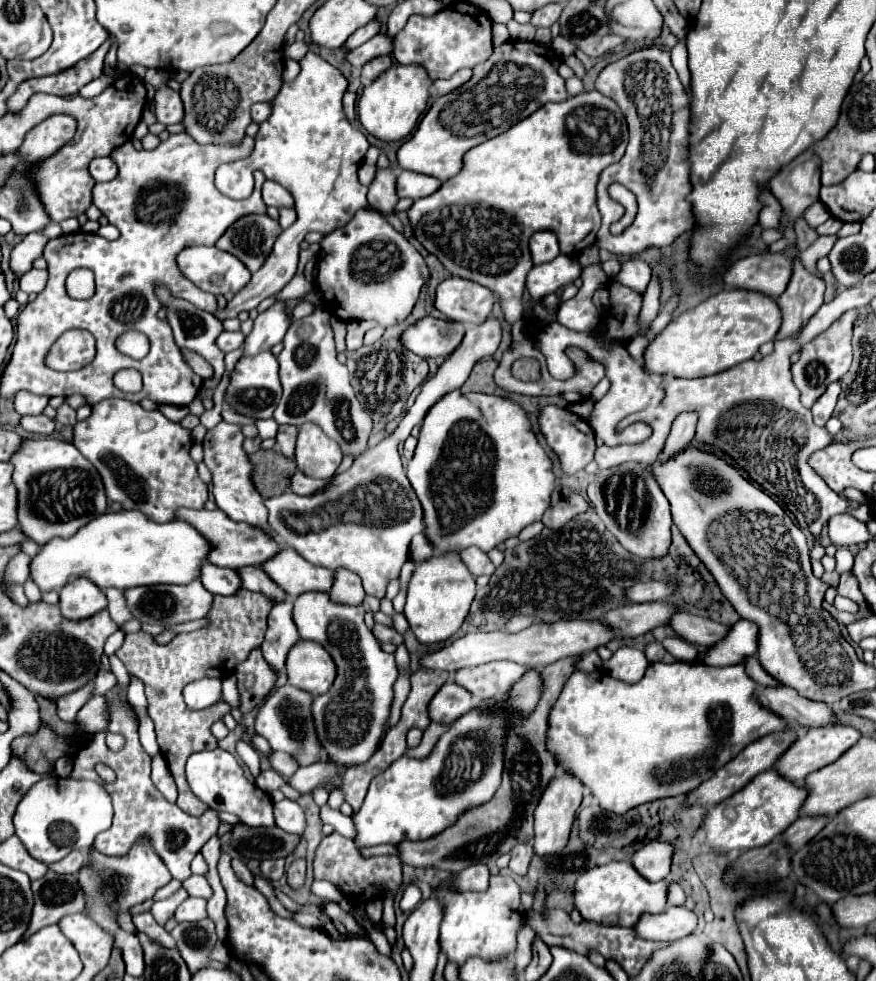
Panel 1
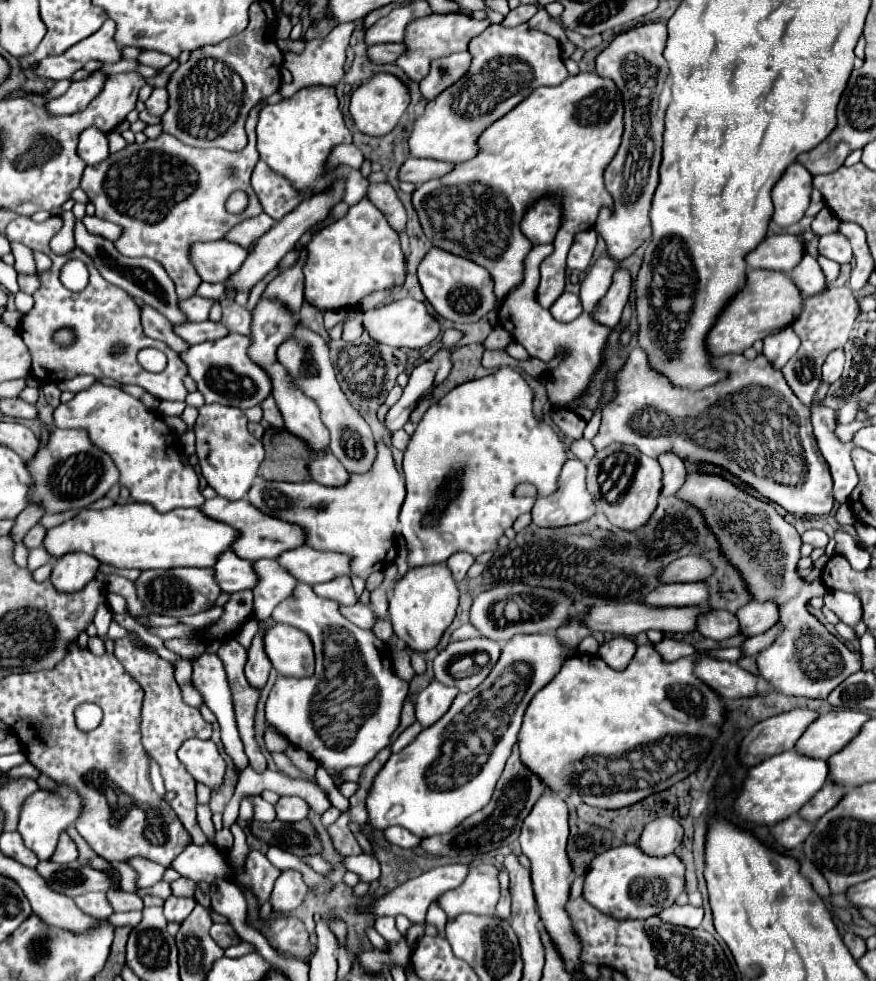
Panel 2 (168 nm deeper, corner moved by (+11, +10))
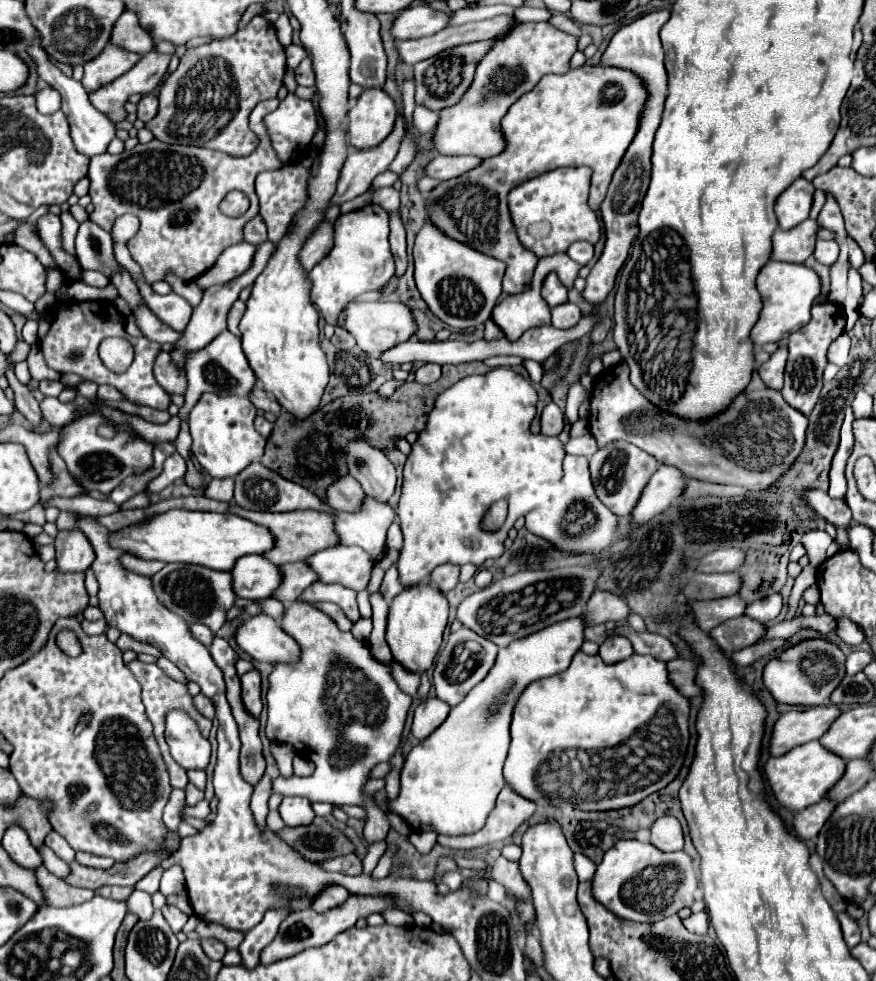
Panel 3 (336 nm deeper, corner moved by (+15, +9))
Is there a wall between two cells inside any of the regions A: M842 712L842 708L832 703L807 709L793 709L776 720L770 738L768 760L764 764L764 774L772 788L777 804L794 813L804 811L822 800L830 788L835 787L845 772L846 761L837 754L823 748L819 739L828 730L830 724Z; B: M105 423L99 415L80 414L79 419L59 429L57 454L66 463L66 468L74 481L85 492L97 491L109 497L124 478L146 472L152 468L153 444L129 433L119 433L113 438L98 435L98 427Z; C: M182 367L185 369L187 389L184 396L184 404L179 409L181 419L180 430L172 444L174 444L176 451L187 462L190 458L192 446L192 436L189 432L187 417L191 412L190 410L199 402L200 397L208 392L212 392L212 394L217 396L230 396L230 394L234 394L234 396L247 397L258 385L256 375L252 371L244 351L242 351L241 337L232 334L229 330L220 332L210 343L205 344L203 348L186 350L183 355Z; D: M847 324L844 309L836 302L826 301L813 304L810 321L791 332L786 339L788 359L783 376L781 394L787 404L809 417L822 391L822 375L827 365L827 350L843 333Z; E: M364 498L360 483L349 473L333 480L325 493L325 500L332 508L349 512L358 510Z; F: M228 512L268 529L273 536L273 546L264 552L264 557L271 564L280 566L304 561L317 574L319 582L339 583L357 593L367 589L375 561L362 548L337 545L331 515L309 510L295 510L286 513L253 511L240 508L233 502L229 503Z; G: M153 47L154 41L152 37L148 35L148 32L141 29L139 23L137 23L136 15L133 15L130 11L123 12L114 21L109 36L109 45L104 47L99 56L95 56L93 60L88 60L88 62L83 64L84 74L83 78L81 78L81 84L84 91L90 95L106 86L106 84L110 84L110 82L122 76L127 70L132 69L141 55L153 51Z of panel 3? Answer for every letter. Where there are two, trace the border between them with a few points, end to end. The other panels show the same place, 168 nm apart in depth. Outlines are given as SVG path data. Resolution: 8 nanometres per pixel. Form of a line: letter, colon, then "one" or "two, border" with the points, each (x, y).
A: two, border (818, 740), (807, 741), (781, 755), (770, 757)
B: one
C: one
D: one
E: one
F: two, border (336, 545), (329, 545), (319, 549), (302, 560)
G: two, border (109, 45), (114, 44), (140, 55)

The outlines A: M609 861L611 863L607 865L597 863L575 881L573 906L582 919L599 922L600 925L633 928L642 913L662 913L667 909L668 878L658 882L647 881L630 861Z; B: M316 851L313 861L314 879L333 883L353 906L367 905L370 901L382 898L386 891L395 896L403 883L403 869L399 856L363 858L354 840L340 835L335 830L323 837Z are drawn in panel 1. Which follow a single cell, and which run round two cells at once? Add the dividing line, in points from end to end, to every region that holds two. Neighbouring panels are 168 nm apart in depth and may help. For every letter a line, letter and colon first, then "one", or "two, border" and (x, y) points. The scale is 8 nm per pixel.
A: one
B: one

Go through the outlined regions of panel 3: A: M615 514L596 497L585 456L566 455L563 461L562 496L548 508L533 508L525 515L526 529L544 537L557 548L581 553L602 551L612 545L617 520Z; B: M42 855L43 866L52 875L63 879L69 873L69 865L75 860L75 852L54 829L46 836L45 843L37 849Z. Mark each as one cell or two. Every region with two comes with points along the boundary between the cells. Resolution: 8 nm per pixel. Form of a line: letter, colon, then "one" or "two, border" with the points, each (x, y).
A: one
B: two, border (44, 843), (57, 855), (69, 864)

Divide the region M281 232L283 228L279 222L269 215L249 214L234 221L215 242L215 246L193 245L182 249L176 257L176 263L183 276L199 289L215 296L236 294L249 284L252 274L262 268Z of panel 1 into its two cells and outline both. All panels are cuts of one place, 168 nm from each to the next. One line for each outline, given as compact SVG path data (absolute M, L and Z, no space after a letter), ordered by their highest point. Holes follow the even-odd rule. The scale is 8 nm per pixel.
M249 214L234 221L215 246L234 255L252 274L262 268L283 228L267 214Z
M193 245L192 247L186 247L182 249L182 252L179 252L176 263L186 279L193 282L199 289L215 296L239 293L249 284L252 278L252 273L247 270L246 265L243 265L231 253L222 251L216 246Z

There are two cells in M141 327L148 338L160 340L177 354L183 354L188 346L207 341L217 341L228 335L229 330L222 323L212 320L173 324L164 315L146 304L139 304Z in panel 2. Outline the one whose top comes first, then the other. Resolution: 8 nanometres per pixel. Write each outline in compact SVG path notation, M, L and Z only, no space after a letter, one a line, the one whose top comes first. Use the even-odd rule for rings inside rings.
M139 304L141 327L148 338L160 340L177 354L183 354L188 350L188 343L173 331L173 323L168 322L164 315L146 304Z
M212 320L173 324L173 331L189 346L207 341L217 341L229 333L222 323L215 323Z

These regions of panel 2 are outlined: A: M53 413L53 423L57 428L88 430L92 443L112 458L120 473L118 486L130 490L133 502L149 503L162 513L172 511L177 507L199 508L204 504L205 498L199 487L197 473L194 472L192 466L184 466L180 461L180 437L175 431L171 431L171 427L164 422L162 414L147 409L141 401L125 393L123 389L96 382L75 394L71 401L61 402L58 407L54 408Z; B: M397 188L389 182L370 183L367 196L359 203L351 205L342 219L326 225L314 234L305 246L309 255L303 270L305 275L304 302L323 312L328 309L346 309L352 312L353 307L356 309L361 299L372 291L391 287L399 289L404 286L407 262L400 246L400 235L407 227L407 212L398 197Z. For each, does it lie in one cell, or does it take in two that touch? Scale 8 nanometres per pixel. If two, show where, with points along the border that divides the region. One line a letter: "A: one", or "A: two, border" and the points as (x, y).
A: one
B: two, border (367, 196), (381, 212), (388, 224), (400, 234)

